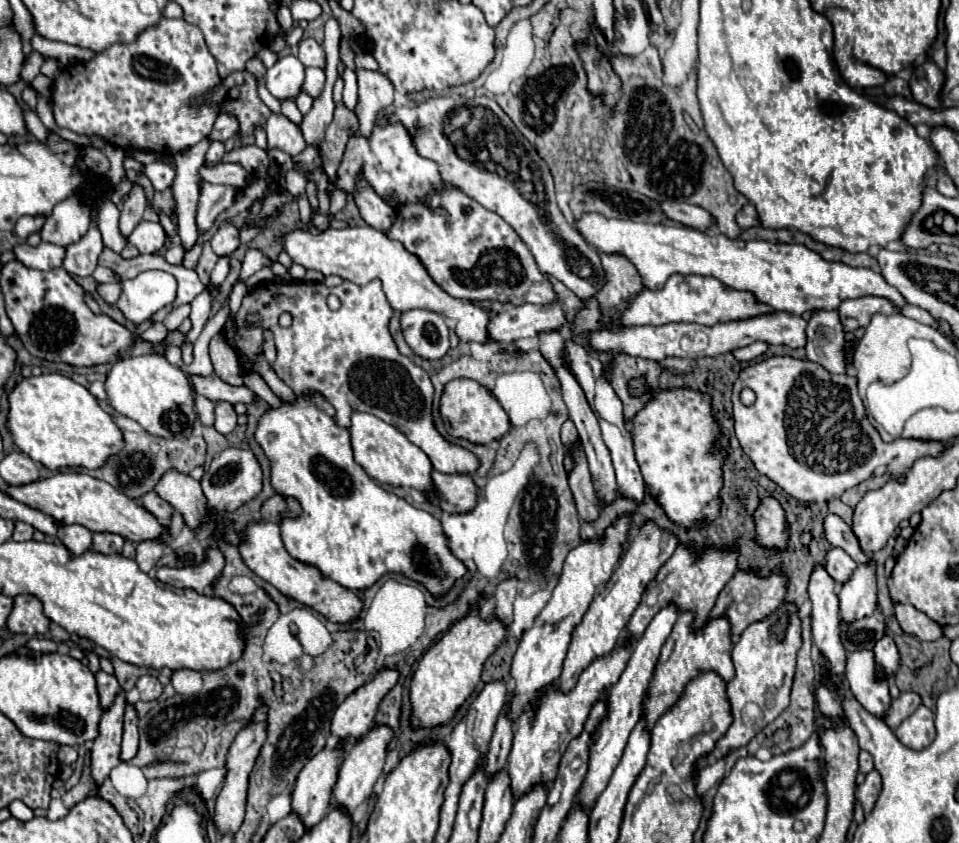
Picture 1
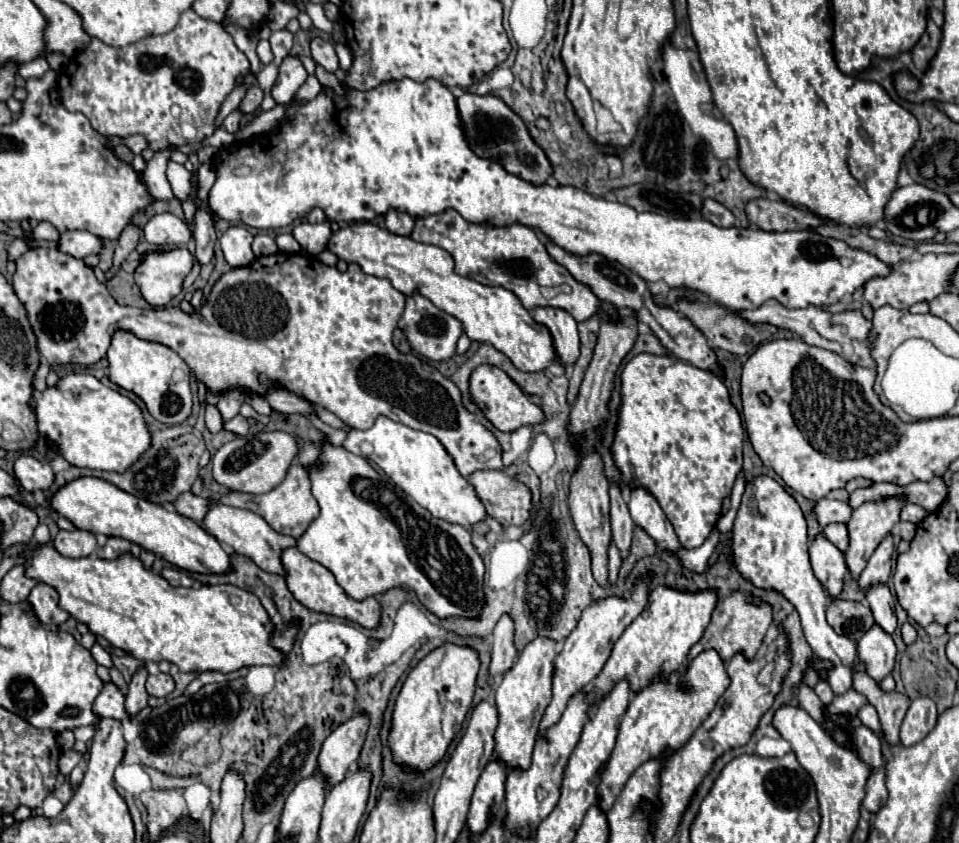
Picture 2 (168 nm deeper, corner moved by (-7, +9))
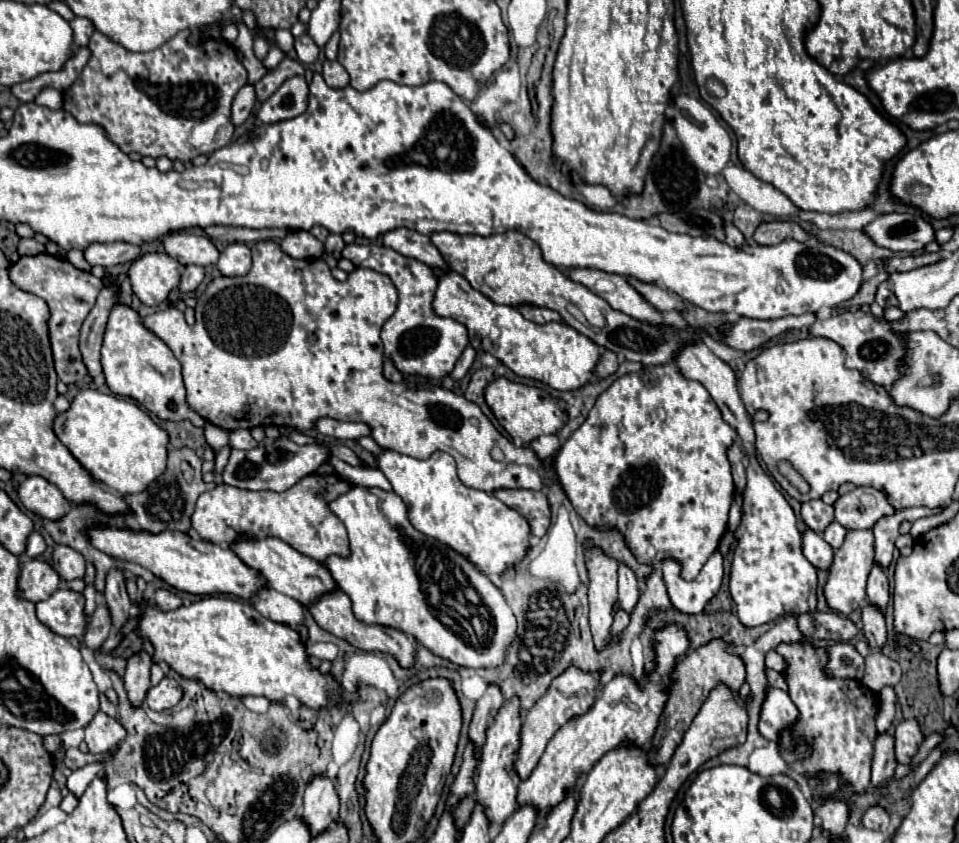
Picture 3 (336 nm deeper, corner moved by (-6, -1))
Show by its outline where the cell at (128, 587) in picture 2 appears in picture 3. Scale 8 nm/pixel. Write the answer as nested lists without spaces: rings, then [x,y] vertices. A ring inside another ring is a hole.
[[[208,596],[172,612],[164,612],[144,598],[138,598],[134,606],[140,610],[138,636],[154,646],[152,662],[166,662],[182,678],[198,680],[206,688],[224,690],[236,698],[264,696],[282,702],[284,696],[294,694],[310,708],[324,708],[340,700],[340,686],[334,678],[306,666],[306,650],[298,632],[260,616],[252,604],[246,608],[242,600]]]

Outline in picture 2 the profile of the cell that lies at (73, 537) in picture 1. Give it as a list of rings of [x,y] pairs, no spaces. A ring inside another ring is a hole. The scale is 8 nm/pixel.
[[[59,530],[53,540],[53,548],[65,558],[85,558],[95,552],[95,536],[87,530]]]

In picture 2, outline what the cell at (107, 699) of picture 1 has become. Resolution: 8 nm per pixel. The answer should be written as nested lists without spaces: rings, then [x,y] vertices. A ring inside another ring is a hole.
[[[111,682],[111,684],[105,684],[105,688],[101,690],[101,694],[95,698],[95,702],[93,702],[93,712],[97,714],[99,720],[103,720],[103,718],[125,720],[129,714],[125,712],[123,702],[125,702],[123,692]]]

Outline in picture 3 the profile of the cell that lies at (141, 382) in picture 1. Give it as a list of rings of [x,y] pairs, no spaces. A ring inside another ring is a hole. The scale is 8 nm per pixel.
[[[116,304],[110,312],[110,320],[104,332],[102,344],[102,368],[108,388],[118,396],[128,396],[148,412],[166,422],[190,420],[196,426],[204,426],[204,418],[190,410],[186,402],[186,390],[182,382],[182,366],[174,358],[172,350],[140,324],[140,318],[128,306]]]

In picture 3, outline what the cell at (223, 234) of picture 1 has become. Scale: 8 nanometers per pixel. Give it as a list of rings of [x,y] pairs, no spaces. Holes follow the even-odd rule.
[[[242,242],[228,244],[216,262],[224,276],[244,276],[250,270],[250,264],[250,248]]]

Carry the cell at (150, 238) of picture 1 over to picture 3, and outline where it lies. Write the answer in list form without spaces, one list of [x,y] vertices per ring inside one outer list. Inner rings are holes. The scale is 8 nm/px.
[[[182,230],[166,234],[162,238],[162,246],[164,246],[166,254],[170,254],[174,260],[178,260],[184,266],[188,266],[188,264],[208,266],[208,264],[214,264],[220,256],[210,238],[188,234]]]

